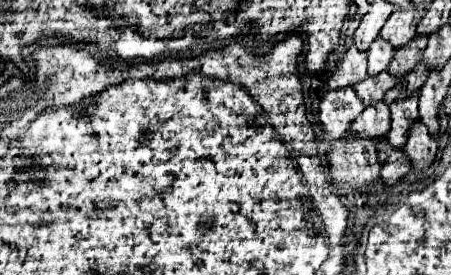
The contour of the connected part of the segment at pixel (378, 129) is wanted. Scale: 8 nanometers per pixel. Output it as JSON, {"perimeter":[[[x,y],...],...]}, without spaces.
{"perimeter":[[[379,101],[373,107],[367,107],[349,127],[349,133],[361,139],[379,141],[385,139],[389,133],[389,105],[385,101]]]}

